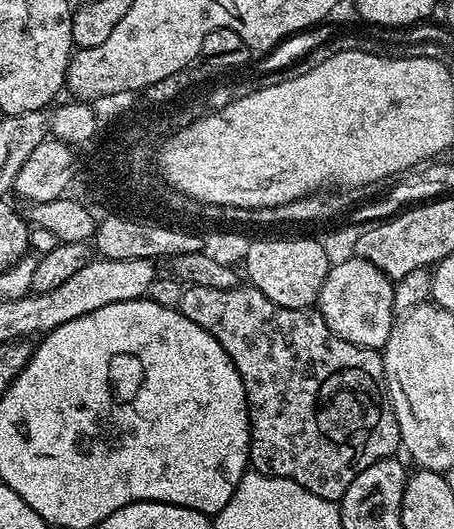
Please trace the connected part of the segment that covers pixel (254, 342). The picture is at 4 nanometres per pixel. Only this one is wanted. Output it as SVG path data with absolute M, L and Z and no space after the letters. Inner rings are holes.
M190 286L183 291L180 310L224 346L224 354L232 358L232 366L236 366L236 374L240 374L240 382L244 382L250 407L249 467L253 471L294 480L304 486L304 490L338 502L348 486L356 482L356 474L399 451L402 435L386 395L381 351L361 348L332 334L317 307L276 306L272 298L264 298L253 286L228 290Z

